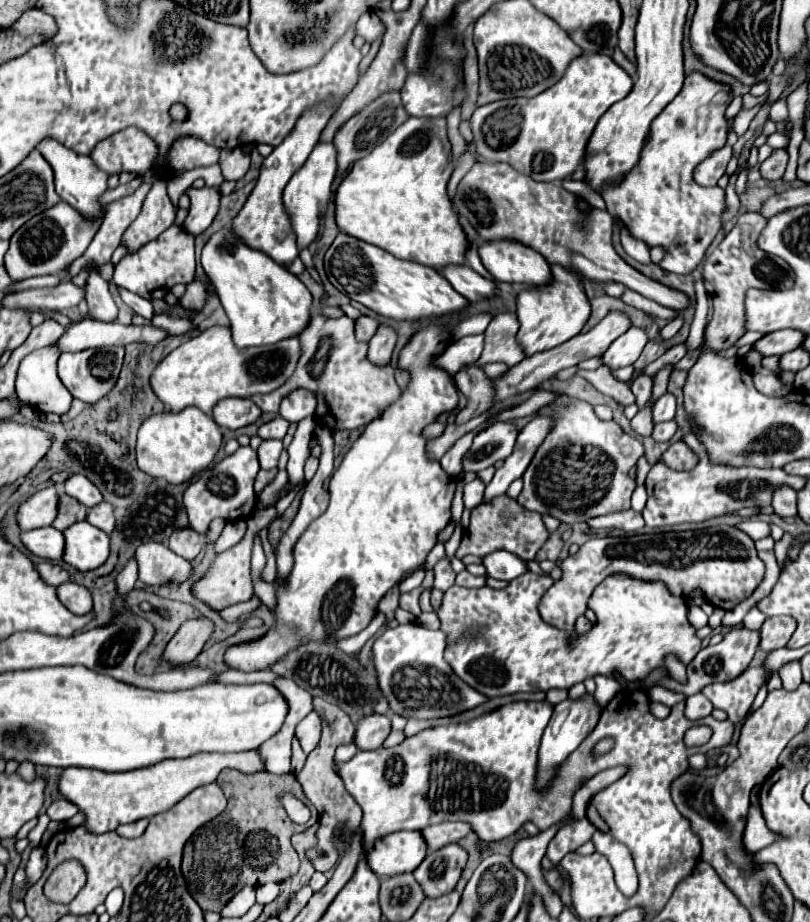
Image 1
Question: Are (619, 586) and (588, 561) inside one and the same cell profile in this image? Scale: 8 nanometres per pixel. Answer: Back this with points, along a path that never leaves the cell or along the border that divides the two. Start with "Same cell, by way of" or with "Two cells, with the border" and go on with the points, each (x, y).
Two cells, with the border (589, 607), (593, 591), (607, 577), (617, 576), (618, 574), (644, 582), (661, 582), (674, 596), (686, 600)

